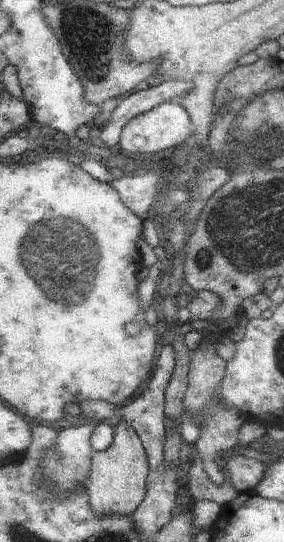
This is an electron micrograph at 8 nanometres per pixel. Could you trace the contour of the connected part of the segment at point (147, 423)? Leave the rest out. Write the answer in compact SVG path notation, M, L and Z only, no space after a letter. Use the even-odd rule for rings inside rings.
M161 343L158 357L156 358L156 369L153 378L147 382L147 386L141 391L138 397L131 402L127 402L119 407L112 407L108 402L99 399L85 399L80 402L76 410L85 416L93 419L94 422L101 420L111 423L125 421L128 422L139 434L139 438L145 444L145 453L149 456L149 468L157 470L159 464L164 461L164 438L166 422L165 400L166 389L169 388L170 379L173 377L176 368L176 352L172 345Z

